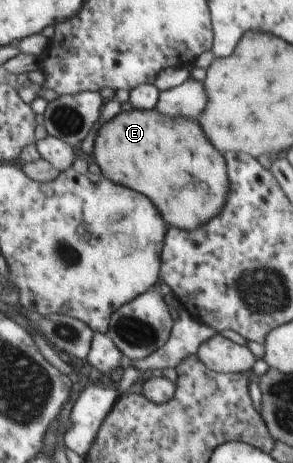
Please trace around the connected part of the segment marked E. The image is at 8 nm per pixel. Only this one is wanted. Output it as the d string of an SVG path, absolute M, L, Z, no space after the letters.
M123 111L98 129L97 137L94 137L93 157L107 179L149 195L149 199L153 199L153 203L157 203L157 207L165 211L165 219L169 219L171 229L177 227L183 231L193 231L216 218L227 206L228 196L231 194L228 165L225 165L223 155L205 139L199 125L198 121L189 118L163 117L157 111Z

